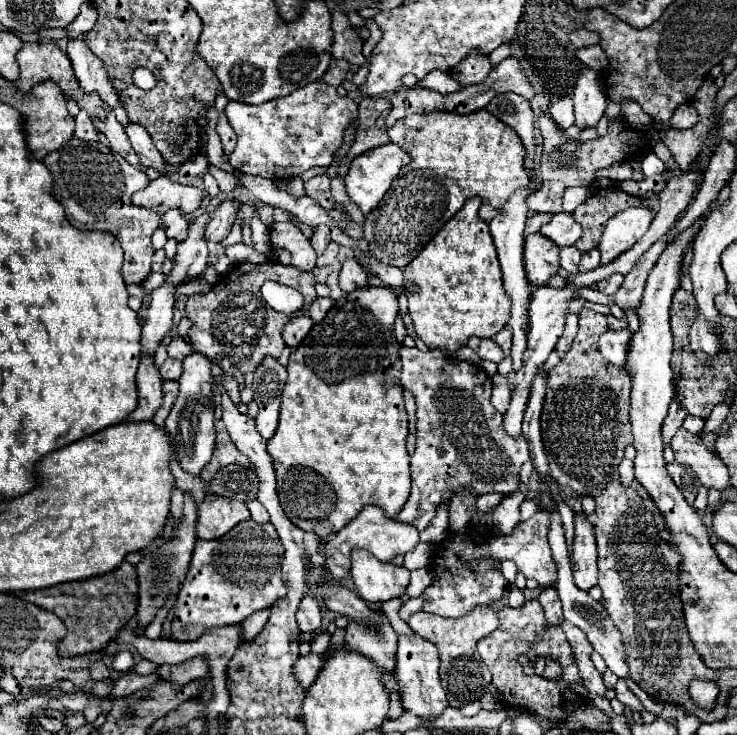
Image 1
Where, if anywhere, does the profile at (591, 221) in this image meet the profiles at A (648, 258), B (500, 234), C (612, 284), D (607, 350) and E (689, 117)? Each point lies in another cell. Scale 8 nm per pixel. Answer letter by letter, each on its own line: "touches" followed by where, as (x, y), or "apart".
A: apart
B: apart
C: apart
D: apart
E: apart

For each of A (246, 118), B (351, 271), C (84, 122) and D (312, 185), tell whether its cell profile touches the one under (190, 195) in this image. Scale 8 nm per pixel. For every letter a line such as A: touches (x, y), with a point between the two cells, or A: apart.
A: apart
B: apart
C: apart
D: apart

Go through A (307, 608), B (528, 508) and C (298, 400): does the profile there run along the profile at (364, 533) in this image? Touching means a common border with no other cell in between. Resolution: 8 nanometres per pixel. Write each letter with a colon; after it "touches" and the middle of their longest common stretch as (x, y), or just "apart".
A: apart
B: apart
C: touches (359, 513)

